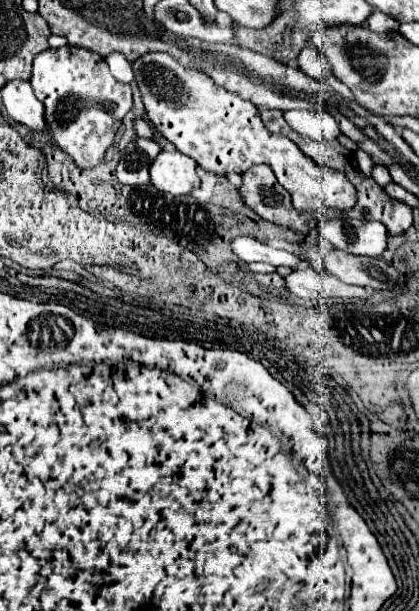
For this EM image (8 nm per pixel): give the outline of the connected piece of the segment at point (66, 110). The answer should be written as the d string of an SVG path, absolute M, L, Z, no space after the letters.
M75 46L49 48L37 54L31 86L45 106L47 134L79 168L95 168L103 160L123 116L133 108L131 86L111 76L103 56Z

